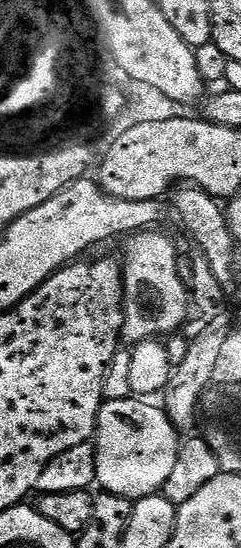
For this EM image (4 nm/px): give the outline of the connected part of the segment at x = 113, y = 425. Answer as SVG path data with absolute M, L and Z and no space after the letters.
M139 397L130 399L108 399L99 409L97 425L93 442L95 444L95 456L97 457L97 473L95 474L98 486L106 494L120 495L129 500L144 499L147 495L162 492L165 481L169 478L169 472L177 461L179 444L181 442L180 432L176 431L174 425L169 421L167 412L162 406L155 407L151 401L144 401Z

